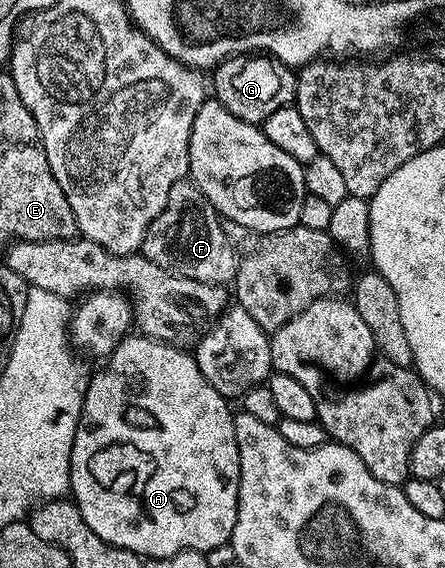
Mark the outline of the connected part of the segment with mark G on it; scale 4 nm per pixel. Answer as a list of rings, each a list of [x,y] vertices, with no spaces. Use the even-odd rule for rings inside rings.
[[[269,55],[229,57],[213,70],[212,76],[212,93],[216,100],[228,111],[232,111],[232,115],[253,125],[261,126],[268,115],[272,115],[272,111],[280,111],[280,107],[285,105],[294,105],[298,86],[297,72]]]

